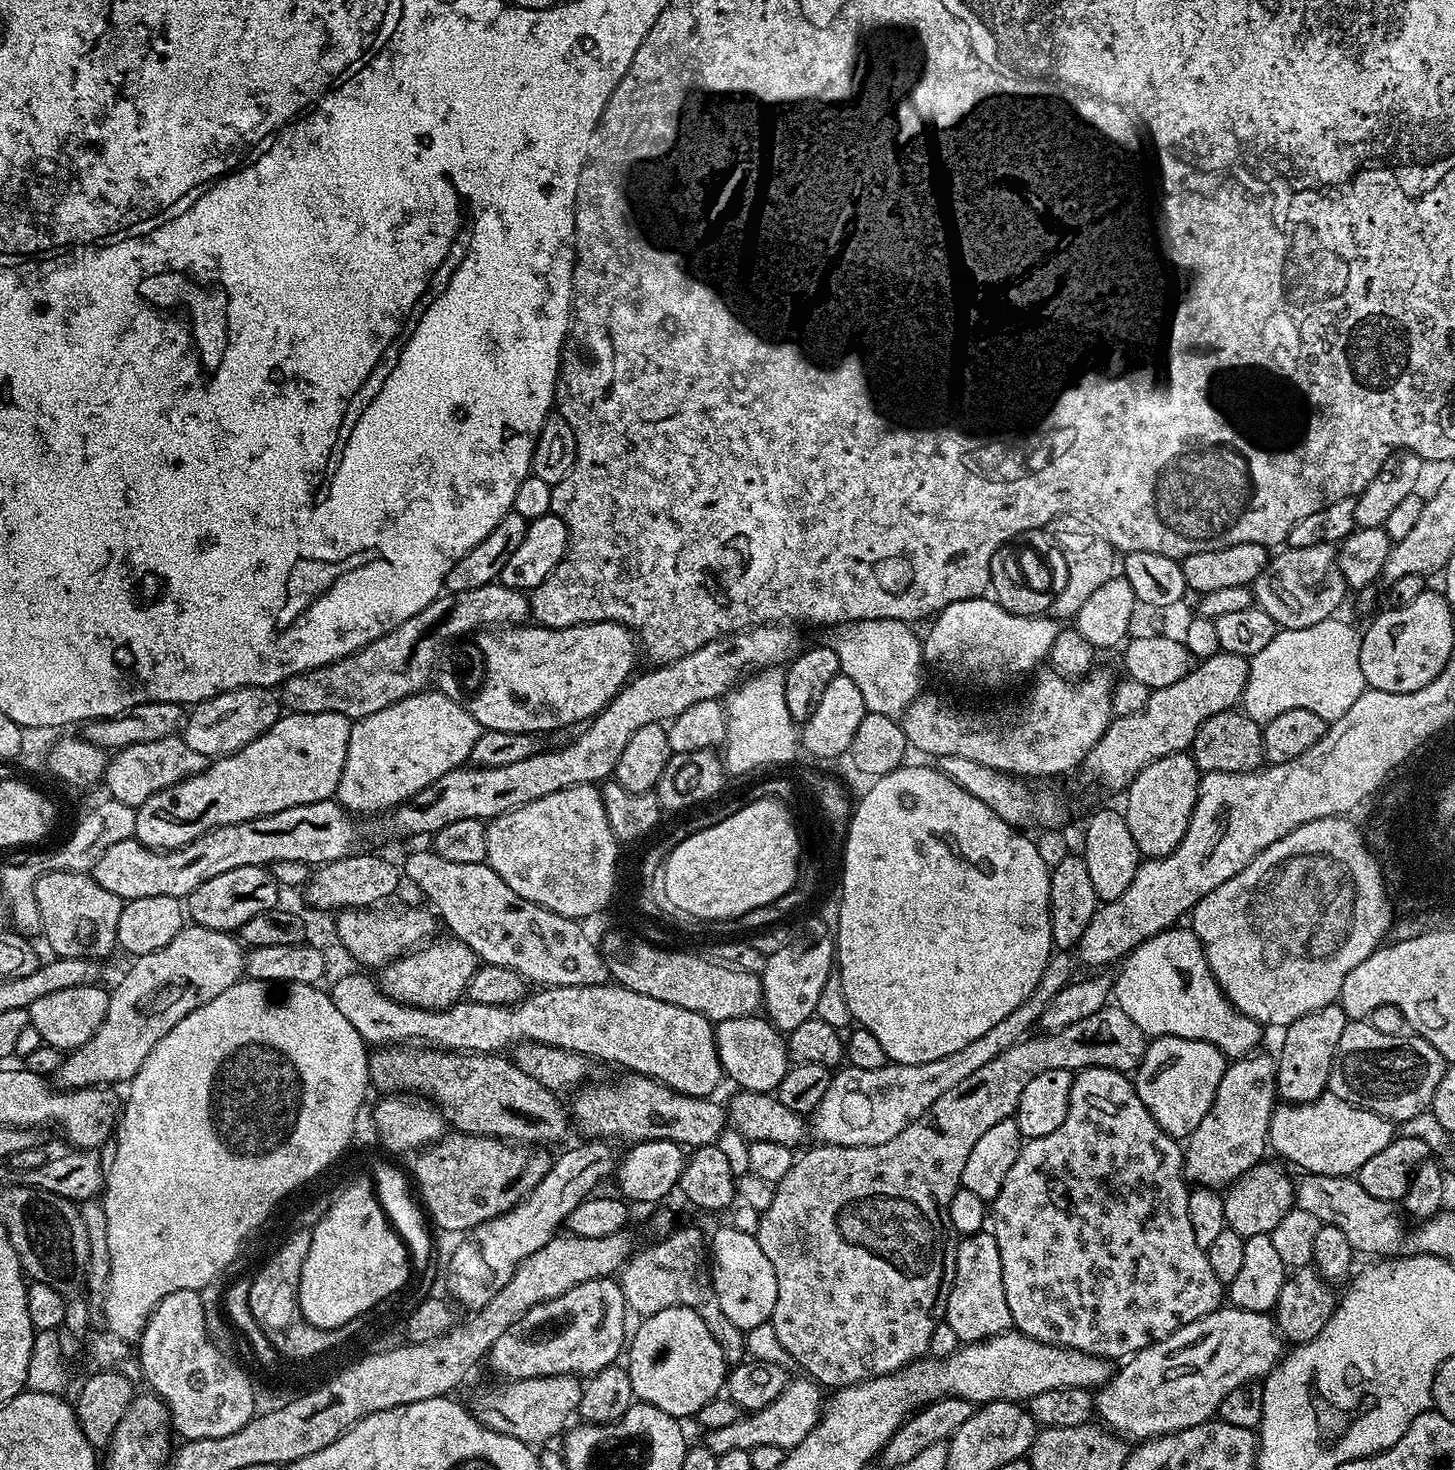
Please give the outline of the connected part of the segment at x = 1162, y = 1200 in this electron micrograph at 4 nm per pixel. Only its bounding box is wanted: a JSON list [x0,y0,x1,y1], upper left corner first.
[990,1068,1226,1358]

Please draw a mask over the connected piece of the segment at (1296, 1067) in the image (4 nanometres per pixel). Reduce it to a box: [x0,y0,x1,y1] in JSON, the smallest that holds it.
[1276,1003,1350,1104]

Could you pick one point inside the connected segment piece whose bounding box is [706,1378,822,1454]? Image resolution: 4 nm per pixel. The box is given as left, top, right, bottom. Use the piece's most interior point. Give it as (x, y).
(785, 1422)

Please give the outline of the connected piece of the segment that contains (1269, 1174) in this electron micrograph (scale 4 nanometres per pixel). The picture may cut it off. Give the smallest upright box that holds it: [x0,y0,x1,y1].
[1223,1162,1298,1238]

